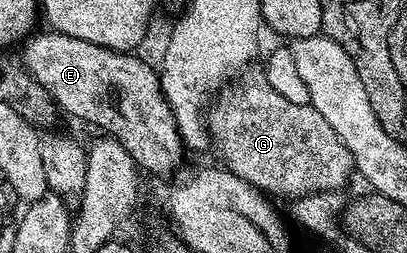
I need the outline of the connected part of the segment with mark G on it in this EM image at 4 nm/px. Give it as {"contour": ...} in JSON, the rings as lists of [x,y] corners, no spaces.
{"contour":[[[263,79],[244,81],[240,89],[234,90],[232,94],[223,93],[219,94],[221,97],[217,99],[216,106],[214,101],[206,113],[206,132],[211,144],[216,144],[216,149],[224,160],[221,161],[223,168],[268,195],[277,193],[280,197],[299,199],[308,196],[309,193],[343,190],[348,176],[353,176],[354,173],[352,156],[342,139],[338,139],[330,123],[326,123],[326,119],[318,115],[315,107],[290,103],[290,99],[278,95],[278,91],[274,91],[274,87],[270,87]]]}

